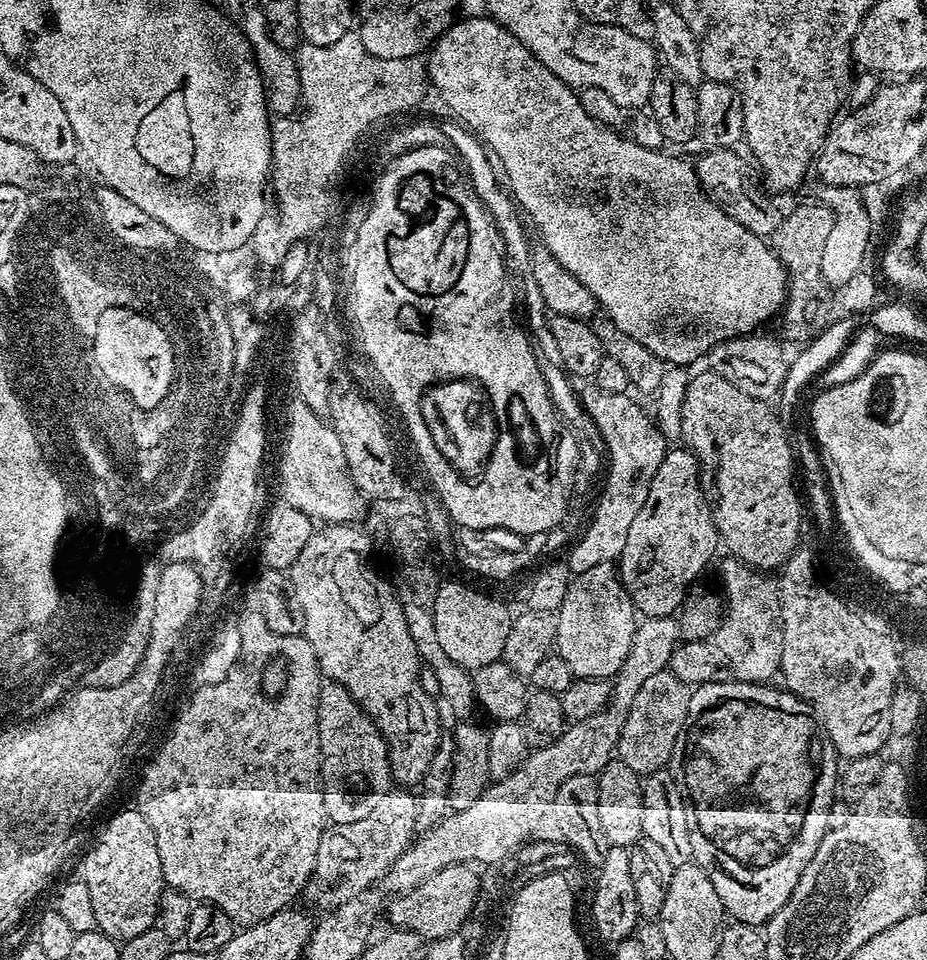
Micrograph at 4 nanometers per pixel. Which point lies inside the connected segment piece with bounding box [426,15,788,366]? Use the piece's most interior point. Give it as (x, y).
(633, 225)

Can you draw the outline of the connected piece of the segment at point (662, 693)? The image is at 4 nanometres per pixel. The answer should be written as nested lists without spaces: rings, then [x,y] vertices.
[[[667,670],[654,674],[654,678],[646,678],[642,690],[638,690],[634,706],[630,706],[622,726],[620,740],[616,743],[619,760],[626,762],[626,766],[630,766],[637,776],[643,778],[671,765],[674,742],[678,742],[678,734],[682,734],[684,729],[692,693],[689,685],[674,678],[674,674]]]

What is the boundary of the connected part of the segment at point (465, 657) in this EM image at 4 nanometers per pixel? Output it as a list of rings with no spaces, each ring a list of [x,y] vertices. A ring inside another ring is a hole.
[[[441,583],[438,598],[432,607],[434,630],[438,630],[438,642],[442,642],[442,650],[454,658],[454,662],[463,668],[475,670],[490,662],[501,659],[506,646],[506,634],[510,634],[513,617],[508,616],[508,608],[467,588],[464,584]]]

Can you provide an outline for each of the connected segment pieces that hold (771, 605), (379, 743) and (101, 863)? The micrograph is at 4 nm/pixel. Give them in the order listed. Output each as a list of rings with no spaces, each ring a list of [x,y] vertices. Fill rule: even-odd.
[[[728,558],[720,568],[720,584],[724,587],[723,616],[714,635],[714,647],[730,669],[731,675],[738,680],[747,680],[749,684],[775,681],[772,679],[777,679],[780,671],[780,595],[773,582],[771,575],[750,568],[735,558]],[[760,588],[762,594],[758,594]],[[754,598],[758,602],[762,600],[762,608],[748,608],[754,606]]]
[[[325,683],[318,698],[318,742],[320,743],[320,779],[324,790],[324,805],[332,824],[355,822],[368,815],[382,795],[394,788],[388,743],[376,728],[375,720],[365,714],[358,702],[341,684]]]
[[[128,806],[125,812],[116,812],[109,818],[104,833],[84,856],[82,878],[86,882],[86,890],[90,890],[97,929],[105,932],[111,940],[129,940],[142,934],[142,930],[150,930],[157,923],[160,894],[166,888],[162,862],[158,858],[158,842],[154,838],[154,830],[150,830],[150,822],[146,822],[146,818],[142,818],[135,807]]]

